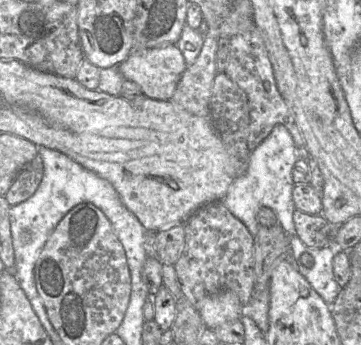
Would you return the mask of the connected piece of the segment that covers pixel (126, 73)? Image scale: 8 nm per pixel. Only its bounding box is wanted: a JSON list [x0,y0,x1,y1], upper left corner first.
[118,44,186,100]

